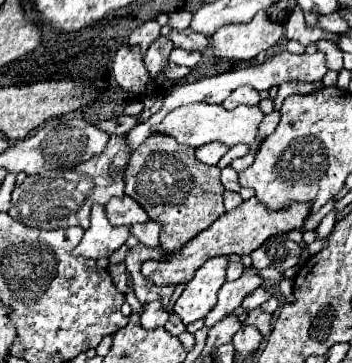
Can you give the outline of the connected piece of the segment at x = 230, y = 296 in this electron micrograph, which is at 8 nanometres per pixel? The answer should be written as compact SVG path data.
M249 269L247 273L243 273L237 281L225 283L219 291L217 305L205 317L205 325L217 325L221 319L235 313L235 309L241 305L243 297L249 295L253 289L261 287L261 283L263 283L263 279L255 273L255 269Z

